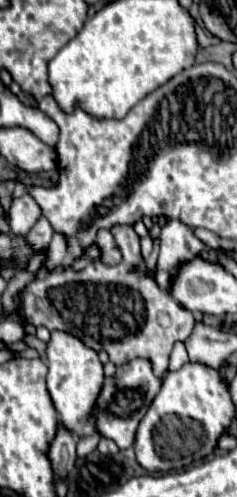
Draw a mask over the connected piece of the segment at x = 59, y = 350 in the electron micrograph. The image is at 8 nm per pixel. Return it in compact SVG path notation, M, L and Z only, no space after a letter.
M53 330L47 342L47 360L49 360L49 374L47 374L47 388L53 398L53 404L61 416L61 424L67 426L71 432L79 436L93 434L91 430L91 406L103 386L103 364L93 348L85 346L77 336L71 336L61 330Z

